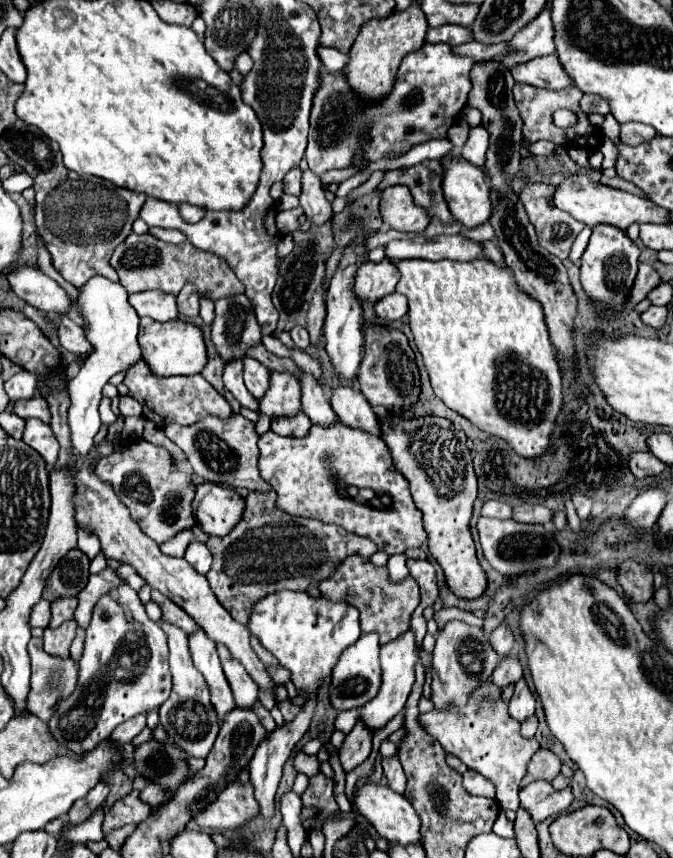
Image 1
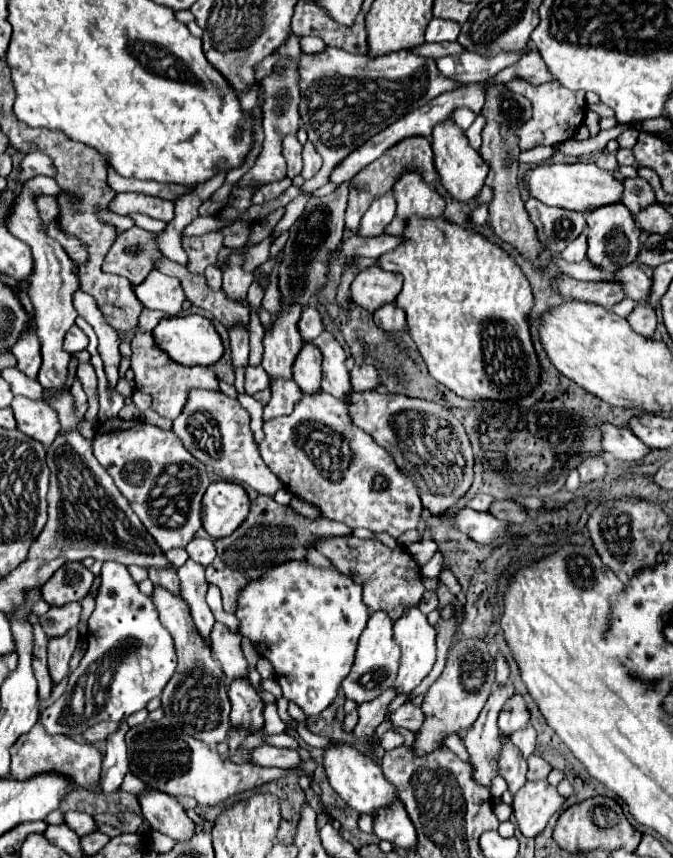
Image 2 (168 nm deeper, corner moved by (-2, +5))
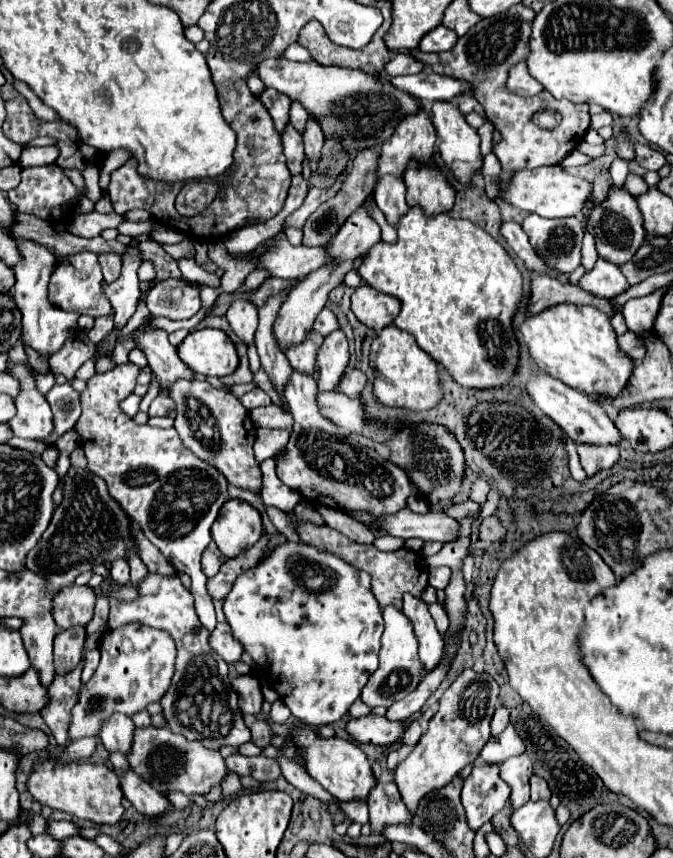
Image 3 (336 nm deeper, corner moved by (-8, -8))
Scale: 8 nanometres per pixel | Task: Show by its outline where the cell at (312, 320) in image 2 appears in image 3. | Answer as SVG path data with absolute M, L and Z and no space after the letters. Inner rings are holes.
M324 308L324 310L318 314L316 322L314 322L314 332L320 334L320 336L328 336L328 334L332 334L334 330L338 330L336 316L334 316L328 308Z

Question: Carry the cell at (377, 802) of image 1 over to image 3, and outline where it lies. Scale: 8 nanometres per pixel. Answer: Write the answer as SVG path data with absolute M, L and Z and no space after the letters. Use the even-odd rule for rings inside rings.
M296 730L292 740L296 742L302 758L306 760L308 774L316 782L320 782L322 788L330 792L338 802L352 802L352 800L366 802L368 800L370 790L376 786L376 778L374 778L374 772L366 754L358 748L358 744L354 744L352 740L342 740L342 738L326 740L310 730Z

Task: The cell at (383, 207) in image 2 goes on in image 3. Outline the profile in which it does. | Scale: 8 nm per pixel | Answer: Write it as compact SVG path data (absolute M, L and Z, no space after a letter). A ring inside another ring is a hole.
M384 176L382 180L378 180L378 184L374 188L376 206L384 212L388 224L394 228L398 228L400 218L408 212L408 204L404 200L404 194L406 194L404 182L394 180L392 176Z

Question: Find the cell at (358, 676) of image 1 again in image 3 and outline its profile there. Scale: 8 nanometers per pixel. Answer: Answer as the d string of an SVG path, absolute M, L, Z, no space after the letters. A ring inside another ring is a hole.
M384 608L384 634L382 634L382 648L378 654L378 670L370 676L368 684L362 690L362 700L364 704L368 704L370 708L374 706L390 706L396 700L402 700L404 696L408 696L416 686L418 680L422 678L422 664L418 664L418 642L414 640L414 632L410 628L408 618L394 608Z

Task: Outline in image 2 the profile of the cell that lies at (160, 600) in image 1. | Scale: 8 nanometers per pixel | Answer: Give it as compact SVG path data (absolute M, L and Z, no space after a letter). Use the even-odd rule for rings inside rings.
M148 567L148 579L154 585L166 587L174 595L180 595L180 581L174 567Z

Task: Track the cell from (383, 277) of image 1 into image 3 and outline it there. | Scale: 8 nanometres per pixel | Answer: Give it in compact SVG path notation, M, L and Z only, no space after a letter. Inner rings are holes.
M362 284L352 294L352 312L362 324L380 332L398 316L400 300L396 296L378 292L368 284Z

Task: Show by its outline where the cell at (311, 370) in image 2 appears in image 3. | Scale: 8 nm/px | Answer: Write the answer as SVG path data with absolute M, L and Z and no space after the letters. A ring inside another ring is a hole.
M310 334L306 338L306 344L300 344L298 348L290 348L290 352L286 352L286 358L290 360L290 366L306 376L314 376L316 374L316 352L322 346L322 336L318 334Z

